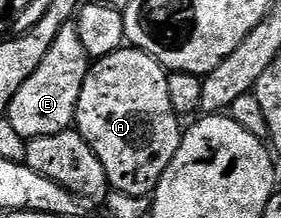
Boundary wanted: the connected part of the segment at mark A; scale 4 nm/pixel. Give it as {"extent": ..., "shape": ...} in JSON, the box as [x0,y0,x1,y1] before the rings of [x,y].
{"extent":[76,46,184,197],"shape":[[[123,46],[117,52],[108,54],[104,58],[93,61],[90,66],[90,73],[84,78],[84,86],[80,90],[80,102],[78,103],[78,114],[76,117],[76,131],[83,136],[84,139],[92,146],[92,150],[96,154],[96,158],[100,158],[100,162],[104,166],[104,170],[110,179],[110,187],[113,191],[123,192],[129,196],[149,197],[154,189],[158,187],[160,178],[164,174],[164,170],[168,170],[168,166],[172,162],[172,158],[176,158],[176,150],[180,146],[184,135],[184,128],[181,128],[180,118],[172,110],[172,101],[168,98],[168,72],[158,61],[151,58],[146,52],[140,51],[133,46]]]}

